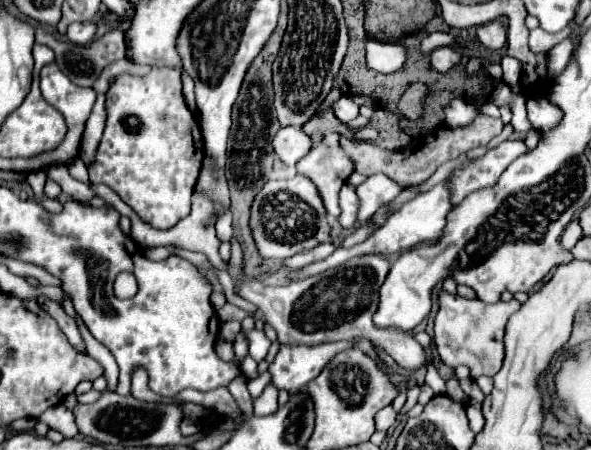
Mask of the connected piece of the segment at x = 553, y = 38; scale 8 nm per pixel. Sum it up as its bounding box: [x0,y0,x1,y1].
[529,20,575,53]

